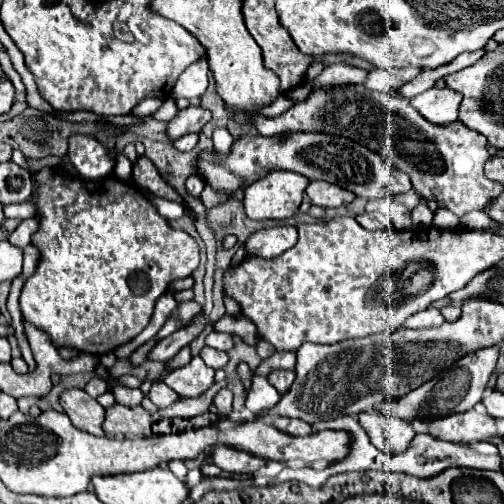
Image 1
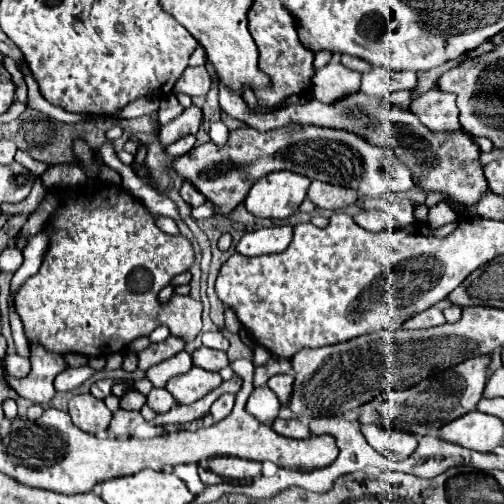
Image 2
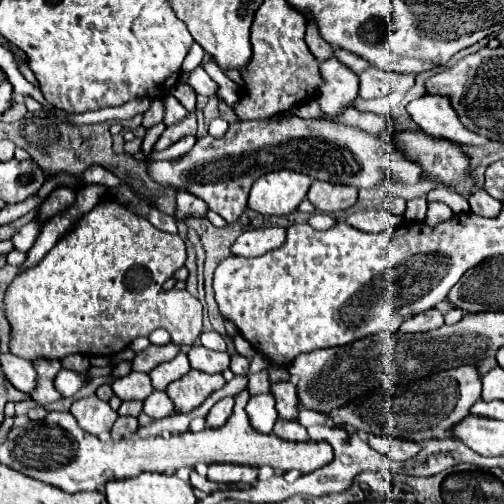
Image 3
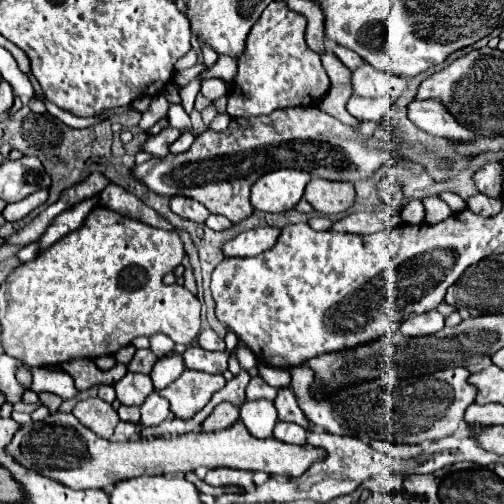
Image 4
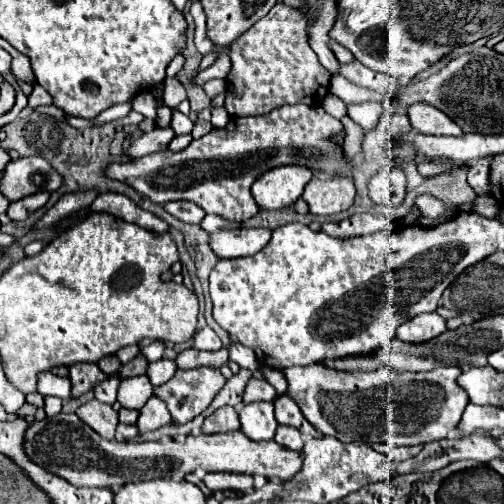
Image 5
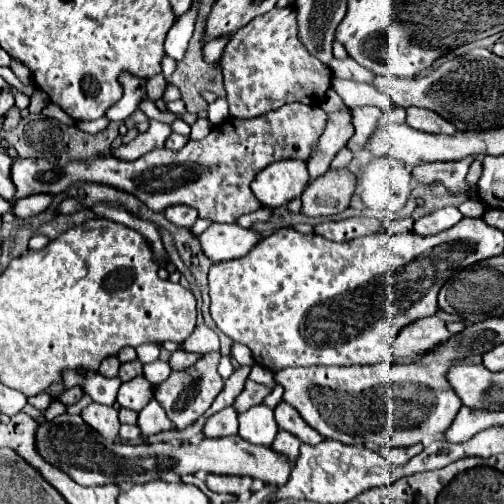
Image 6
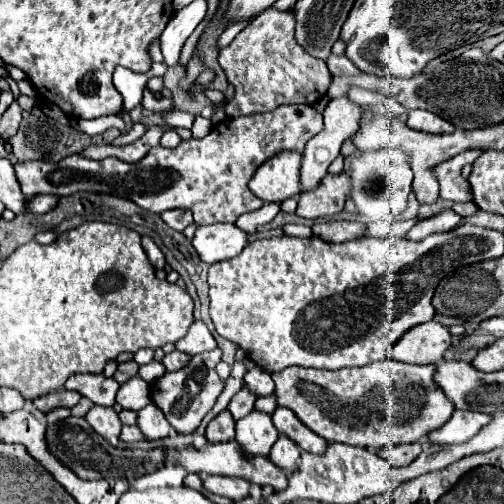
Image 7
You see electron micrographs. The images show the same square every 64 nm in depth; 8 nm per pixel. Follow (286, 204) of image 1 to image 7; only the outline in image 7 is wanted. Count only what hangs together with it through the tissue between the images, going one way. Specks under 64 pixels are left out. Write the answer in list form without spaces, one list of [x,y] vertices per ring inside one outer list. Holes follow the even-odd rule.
[[[278,152],[266,162],[262,162],[248,188],[264,202],[284,202],[286,198],[294,198],[300,192],[298,172],[300,172],[302,156],[298,152]]]

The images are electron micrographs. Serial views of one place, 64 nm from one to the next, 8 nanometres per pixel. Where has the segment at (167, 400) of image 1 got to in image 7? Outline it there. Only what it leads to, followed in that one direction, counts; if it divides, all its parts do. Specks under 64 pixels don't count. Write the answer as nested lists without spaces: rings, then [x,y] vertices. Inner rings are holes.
[[[152,402],[138,412],[138,428],[142,430],[146,440],[166,438],[166,436],[170,436],[170,430],[172,430],[168,420],[160,412],[160,408],[156,408],[156,404],[152,404]]]

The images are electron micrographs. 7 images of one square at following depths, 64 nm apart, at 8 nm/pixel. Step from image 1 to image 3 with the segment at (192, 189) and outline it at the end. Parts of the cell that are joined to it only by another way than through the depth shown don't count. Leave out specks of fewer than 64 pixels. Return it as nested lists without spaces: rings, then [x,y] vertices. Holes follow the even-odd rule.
[[[176,192],[176,218],[178,220],[188,218],[188,216],[206,218],[206,214],[208,214],[208,206],[200,198],[188,192]]]

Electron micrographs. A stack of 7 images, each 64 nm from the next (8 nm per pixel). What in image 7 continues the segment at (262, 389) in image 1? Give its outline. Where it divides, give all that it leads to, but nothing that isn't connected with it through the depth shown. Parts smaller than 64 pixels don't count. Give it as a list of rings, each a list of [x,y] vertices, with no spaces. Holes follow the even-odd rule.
[[[252,410],[236,422],[236,444],[244,456],[268,456],[278,432],[268,414]]]

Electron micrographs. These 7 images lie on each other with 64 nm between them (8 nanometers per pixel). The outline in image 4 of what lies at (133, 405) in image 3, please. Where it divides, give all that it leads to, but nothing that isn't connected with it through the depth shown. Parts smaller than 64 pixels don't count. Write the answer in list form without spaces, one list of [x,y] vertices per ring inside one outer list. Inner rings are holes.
[[[120,406],[118,414],[120,414],[120,420],[124,420],[124,422],[136,424],[140,420],[140,408],[136,408],[136,406]]]

